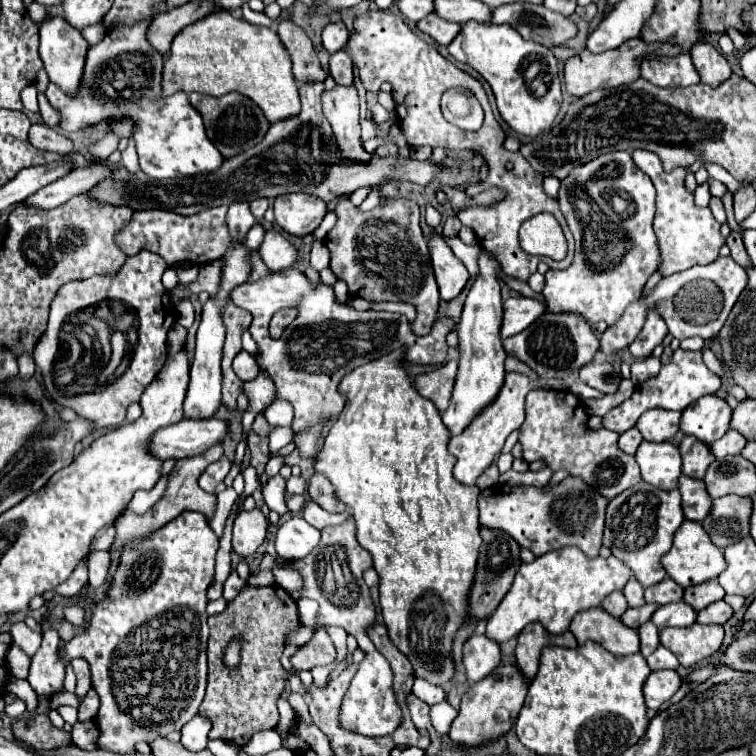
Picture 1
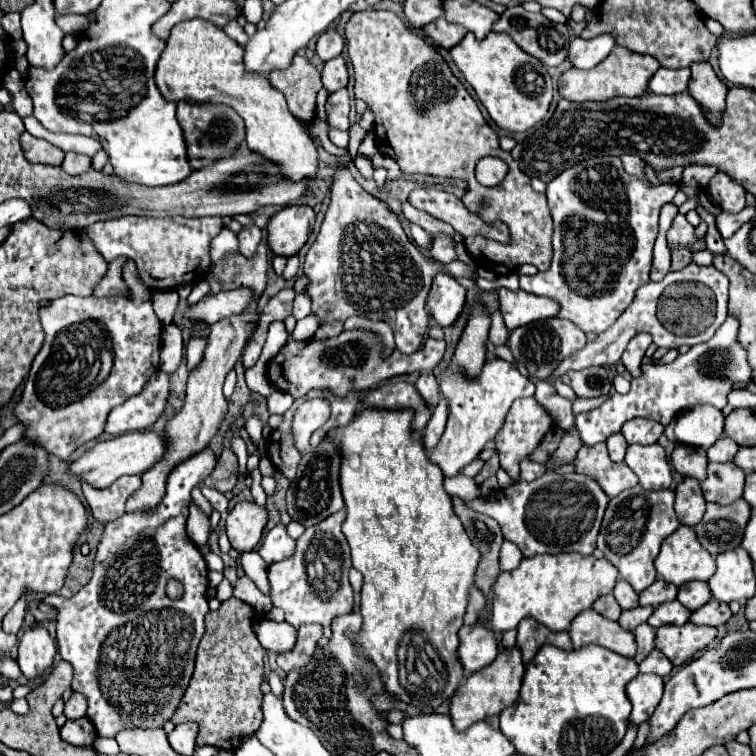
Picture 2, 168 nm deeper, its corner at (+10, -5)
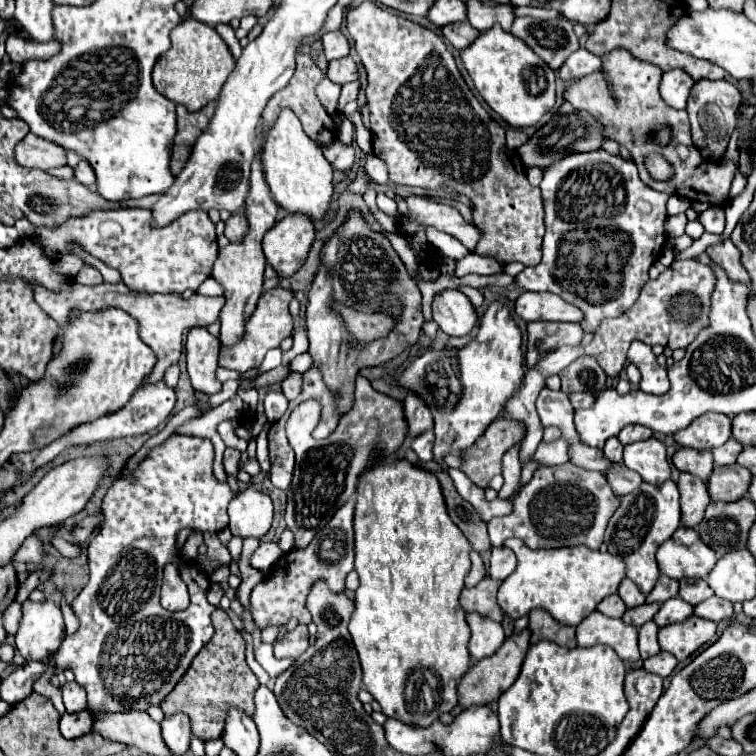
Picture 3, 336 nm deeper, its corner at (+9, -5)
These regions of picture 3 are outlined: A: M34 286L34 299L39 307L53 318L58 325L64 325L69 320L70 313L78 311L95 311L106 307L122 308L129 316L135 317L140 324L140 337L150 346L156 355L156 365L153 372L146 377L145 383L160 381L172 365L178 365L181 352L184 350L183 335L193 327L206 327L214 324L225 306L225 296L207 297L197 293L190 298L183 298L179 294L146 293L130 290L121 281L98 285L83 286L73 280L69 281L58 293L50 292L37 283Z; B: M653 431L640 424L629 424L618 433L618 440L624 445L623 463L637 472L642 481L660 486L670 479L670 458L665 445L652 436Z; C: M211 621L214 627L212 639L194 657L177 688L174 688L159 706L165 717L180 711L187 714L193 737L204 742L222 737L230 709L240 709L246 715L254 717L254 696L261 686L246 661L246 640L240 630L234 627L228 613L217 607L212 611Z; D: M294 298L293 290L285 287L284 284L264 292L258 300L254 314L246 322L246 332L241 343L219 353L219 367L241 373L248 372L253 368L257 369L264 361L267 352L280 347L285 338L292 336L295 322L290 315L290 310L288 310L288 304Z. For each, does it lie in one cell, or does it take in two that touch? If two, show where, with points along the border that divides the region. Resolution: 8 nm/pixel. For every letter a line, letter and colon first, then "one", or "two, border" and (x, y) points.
A: one
B: two, border (652, 437), (633, 441), (625, 445)
C: one
D: one

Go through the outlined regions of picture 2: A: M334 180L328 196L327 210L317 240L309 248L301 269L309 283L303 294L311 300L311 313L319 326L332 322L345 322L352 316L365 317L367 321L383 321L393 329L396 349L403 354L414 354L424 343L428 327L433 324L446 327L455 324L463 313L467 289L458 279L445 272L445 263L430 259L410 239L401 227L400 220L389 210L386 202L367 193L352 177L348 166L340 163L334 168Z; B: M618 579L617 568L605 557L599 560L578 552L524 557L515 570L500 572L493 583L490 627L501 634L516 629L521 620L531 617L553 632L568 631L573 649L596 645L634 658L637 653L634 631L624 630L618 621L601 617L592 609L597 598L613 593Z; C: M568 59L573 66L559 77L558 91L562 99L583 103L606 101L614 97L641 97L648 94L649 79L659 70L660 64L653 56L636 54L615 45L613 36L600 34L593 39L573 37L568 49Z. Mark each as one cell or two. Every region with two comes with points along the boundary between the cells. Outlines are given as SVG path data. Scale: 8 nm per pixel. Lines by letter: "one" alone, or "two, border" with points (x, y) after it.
A: two, border (440, 273), (432, 280), (425, 301), (425, 308), (432, 321)
B: two, border (591, 609), (581, 611), (570, 622), (568, 630)
C: two, border (615, 45), (593, 67), (588, 69), (573, 67)

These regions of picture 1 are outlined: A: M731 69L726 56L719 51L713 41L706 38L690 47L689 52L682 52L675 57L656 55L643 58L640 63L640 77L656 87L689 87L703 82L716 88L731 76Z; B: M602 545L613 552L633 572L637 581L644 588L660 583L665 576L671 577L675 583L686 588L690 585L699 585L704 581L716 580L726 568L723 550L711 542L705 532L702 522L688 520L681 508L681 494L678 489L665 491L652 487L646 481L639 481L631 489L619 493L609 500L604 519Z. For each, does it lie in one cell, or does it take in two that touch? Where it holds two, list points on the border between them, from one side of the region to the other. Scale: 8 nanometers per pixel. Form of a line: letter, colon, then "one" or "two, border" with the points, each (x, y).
A: two, border (688, 52), (692, 65), (701, 81)
B: two, border (686, 518), (676, 529), (670, 549), (660, 559), (660, 563), (667, 575)

